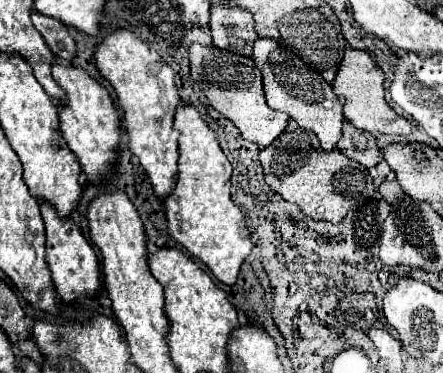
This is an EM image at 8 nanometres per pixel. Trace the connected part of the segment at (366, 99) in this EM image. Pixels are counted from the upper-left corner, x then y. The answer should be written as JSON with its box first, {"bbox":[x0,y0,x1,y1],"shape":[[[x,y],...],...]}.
{"bbox":[333,49,411,137],"shape":[[[345,49],[345,57],[341,61],[339,73],[333,81],[333,91],[337,95],[345,97],[345,107],[343,107],[343,115],[347,121],[351,121],[357,129],[361,131],[369,131],[373,135],[385,133],[385,135],[401,135],[407,137],[411,133],[411,123],[401,117],[399,113],[395,113],[385,97],[383,97],[383,81],[385,81],[385,73],[371,61],[367,51],[359,51],[359,49]]]}

